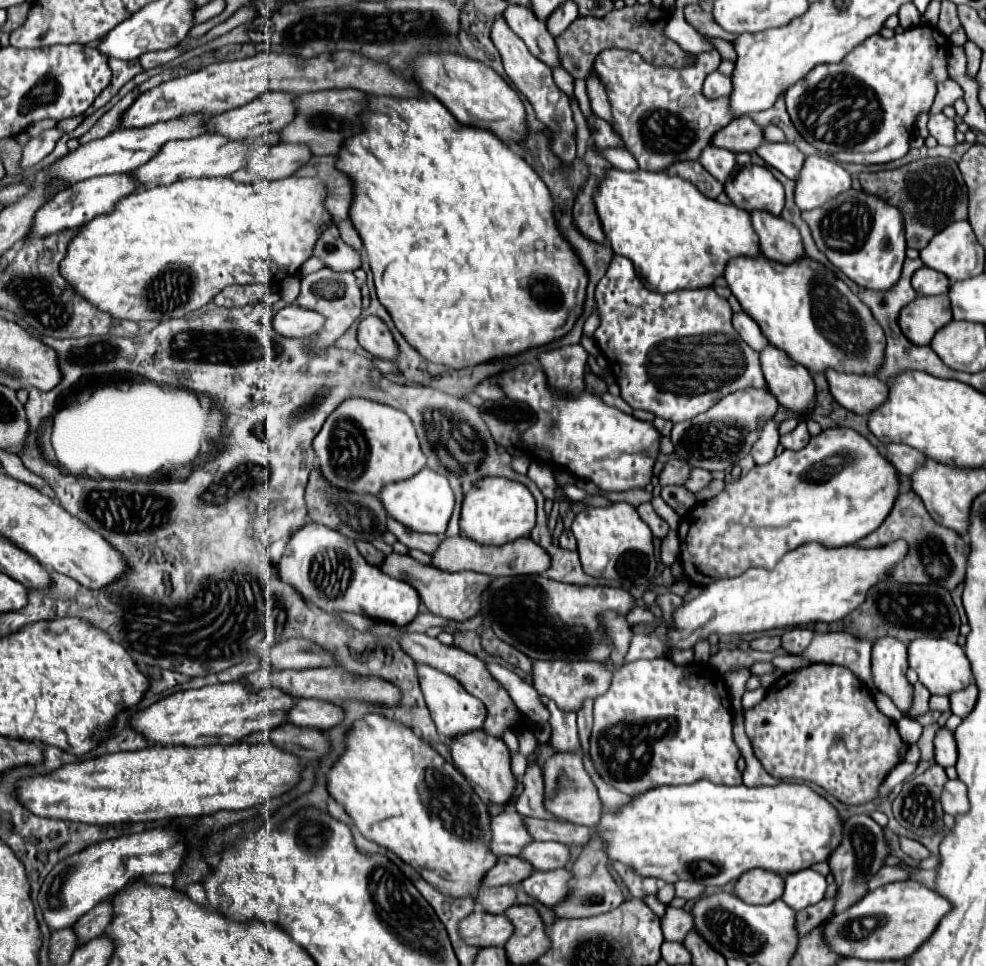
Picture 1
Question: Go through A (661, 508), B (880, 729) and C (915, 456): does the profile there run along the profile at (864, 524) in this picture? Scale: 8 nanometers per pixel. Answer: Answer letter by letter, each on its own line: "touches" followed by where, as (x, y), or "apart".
A: touches (679, 523)
B: apart
C: touches (890, 462)

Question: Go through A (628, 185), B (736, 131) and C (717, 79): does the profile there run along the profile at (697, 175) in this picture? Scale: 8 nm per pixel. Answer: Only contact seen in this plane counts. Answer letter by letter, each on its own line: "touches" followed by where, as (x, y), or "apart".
A: touches (690, 183)
B: apart
C: apart

